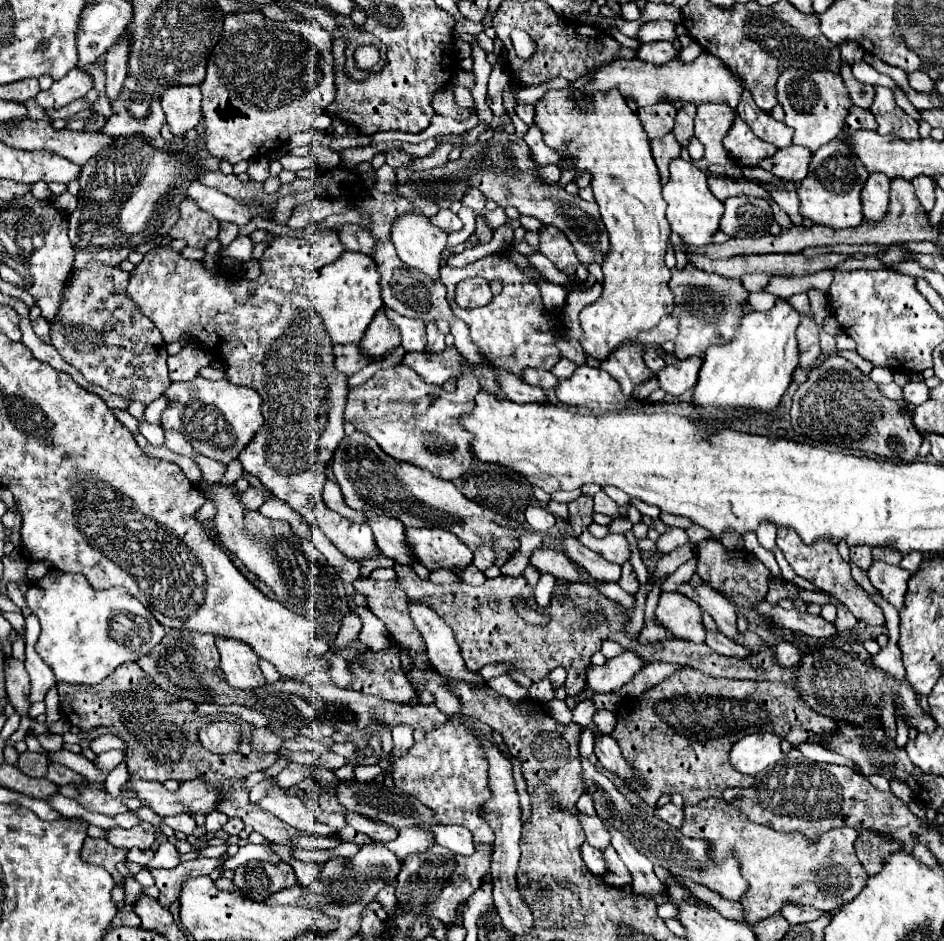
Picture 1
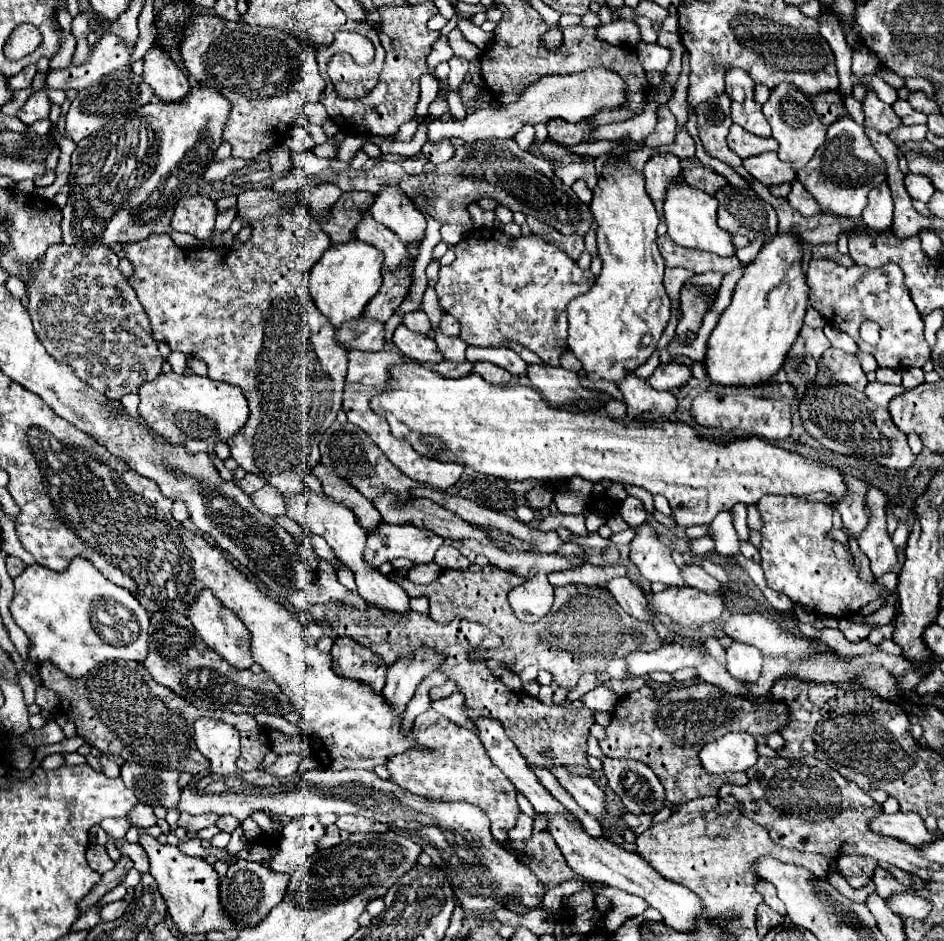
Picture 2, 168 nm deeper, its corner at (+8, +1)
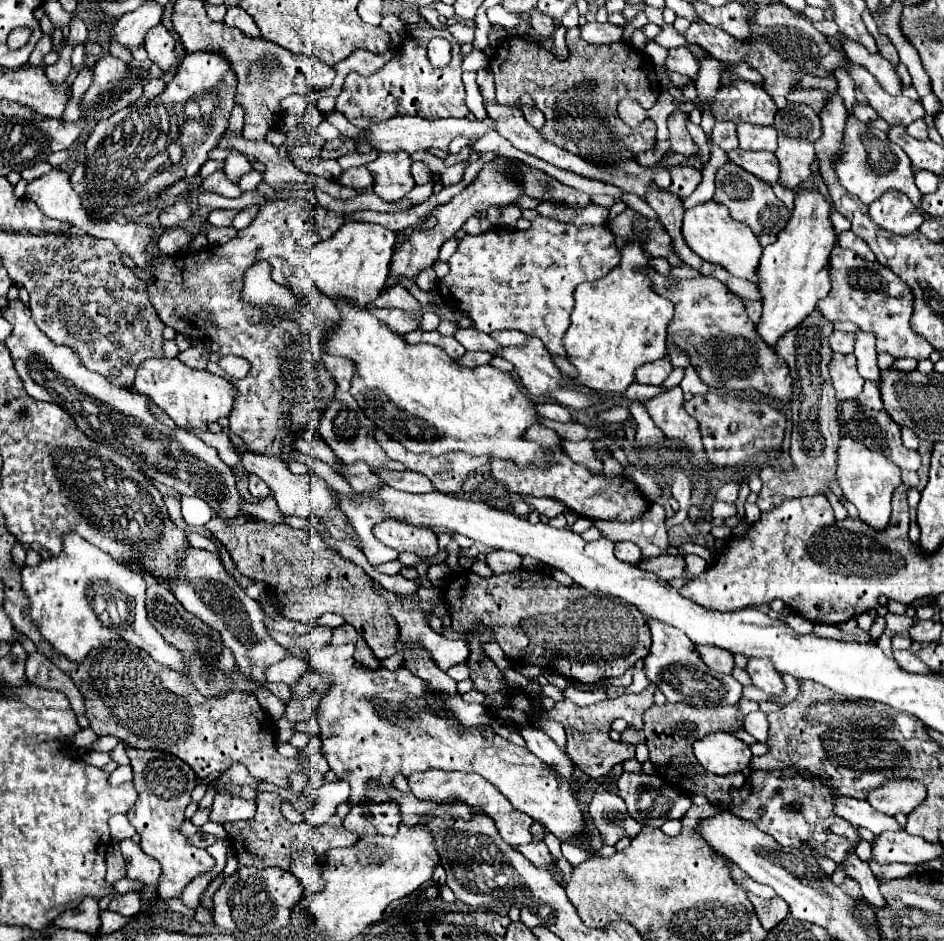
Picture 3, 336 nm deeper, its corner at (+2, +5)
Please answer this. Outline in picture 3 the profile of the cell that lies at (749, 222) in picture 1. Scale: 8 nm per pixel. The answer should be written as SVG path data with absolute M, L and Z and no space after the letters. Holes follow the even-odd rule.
M726 163L718 169L716 173L716 193L714 193L714 201L724 203L730 211L730 217L736 221L746 223L754 235L778 235L788 219L790 219L790 211L786 209L786 205L774 195L772 187L768 183L758 181L756 177L752 177L748 171L742 171L742 167L734 165L734 163Z

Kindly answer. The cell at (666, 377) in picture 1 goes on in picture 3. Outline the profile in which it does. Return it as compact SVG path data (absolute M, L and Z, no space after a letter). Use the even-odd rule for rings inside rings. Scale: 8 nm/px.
M668 357L646 363L642 367L638 367L636 371L636 383L644 383L644 385L662 385L666 381L666 377L672 373L672 363Z

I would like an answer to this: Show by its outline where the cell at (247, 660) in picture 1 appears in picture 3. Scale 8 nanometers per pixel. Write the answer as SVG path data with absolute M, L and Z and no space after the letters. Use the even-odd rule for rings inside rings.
M190 549L182 565L182 575L180 579L170 583L170 591L176 595L186 611L196 615L222 635L222 641L236 657L236 665L246 675L264 681L264 669L284 659L282 647L274 639L270 639L264 629L264 611L260 603L244 593L244 589L226 573L214 553Z

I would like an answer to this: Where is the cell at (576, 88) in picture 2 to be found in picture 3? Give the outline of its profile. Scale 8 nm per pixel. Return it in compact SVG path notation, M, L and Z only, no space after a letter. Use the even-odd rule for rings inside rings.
M394 117L394 119L388 119L384 123L378 123L378 125L372 125L362 137L358 137L360 141L370 141L374 149L378 151L386 151L386 153L398 153L398 151L406 151L406 153L414 153L414 151L420 151L420 149L430 149L430 147L438 147L442 151L448 151L448 143L454 139L454 137L468 137L470 141L476 141L480 137L484 137L490 129L496 129L494 127L494 119L486 117L486 119L436 119L436 121L426 121L422 117Z

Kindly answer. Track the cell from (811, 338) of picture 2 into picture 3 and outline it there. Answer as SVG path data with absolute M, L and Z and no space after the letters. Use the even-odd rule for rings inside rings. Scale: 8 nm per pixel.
M834 331L830 335L830 349L834 353L852 353L854 349L854 335L844 331Z

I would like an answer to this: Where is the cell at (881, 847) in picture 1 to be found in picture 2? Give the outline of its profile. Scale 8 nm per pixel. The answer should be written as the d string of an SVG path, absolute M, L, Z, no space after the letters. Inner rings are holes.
M842 855L836 861L836 865L838 865L838 873L848 881L848 885L854 889L860 889L870 883L876 861L860 855Z

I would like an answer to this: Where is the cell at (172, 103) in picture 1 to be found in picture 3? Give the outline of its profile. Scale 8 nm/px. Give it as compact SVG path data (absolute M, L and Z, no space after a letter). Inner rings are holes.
M164 25L152 27L146 33L144 49L148 51L150 61L154 61L162 71L176 71L180 67L180 59L176 53L176 41Z

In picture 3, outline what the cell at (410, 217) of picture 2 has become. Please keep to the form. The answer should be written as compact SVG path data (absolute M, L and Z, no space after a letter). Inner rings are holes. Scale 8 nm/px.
M404 151L380 153L376 161L368 163L368 169L374 175L374 193L388 203L398 203L404 199L414 187L410 163L410 155Z

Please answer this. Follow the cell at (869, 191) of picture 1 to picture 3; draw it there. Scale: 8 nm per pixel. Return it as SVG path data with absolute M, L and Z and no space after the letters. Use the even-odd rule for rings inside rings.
M886 191L870 203L870 219L894 235L908 235L922 225L922 213L914 209L910 199L900 191Z

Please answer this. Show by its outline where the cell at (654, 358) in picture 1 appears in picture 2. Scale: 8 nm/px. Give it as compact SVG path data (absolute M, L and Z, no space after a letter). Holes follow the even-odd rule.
M618 145L612 151L612 157L604 165L604 179L598 181L598 187L594 189L594 199L590 203L594 219L598 221L598 253L602 257L602 273L588 293L572 299L566 307L570 325L568 349L574 353L576 359L580 359L582 369L592 381L606 379L618 383L626 373L644 365L648 357L656 351L658 339L662 337L662 331L666 329L670 319L670 299L662 285L664 259L656 245L656 227L660 219L652 199L648 199L648 193L644 189L642 173L634 171L626 163L620 163L620 155L628 151L630 149L626 145Z

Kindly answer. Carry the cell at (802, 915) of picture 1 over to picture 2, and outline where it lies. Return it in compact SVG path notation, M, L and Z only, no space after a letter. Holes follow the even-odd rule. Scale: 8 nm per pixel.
M764 881L758 883L756 887L758 887L756 891L764 897L764 903L770 905L774 911L778 911L778 913L784 915L784 903L780 903L780 899L778 899L778 895L776 895L776 889L774 889L770 883L764 883Z

